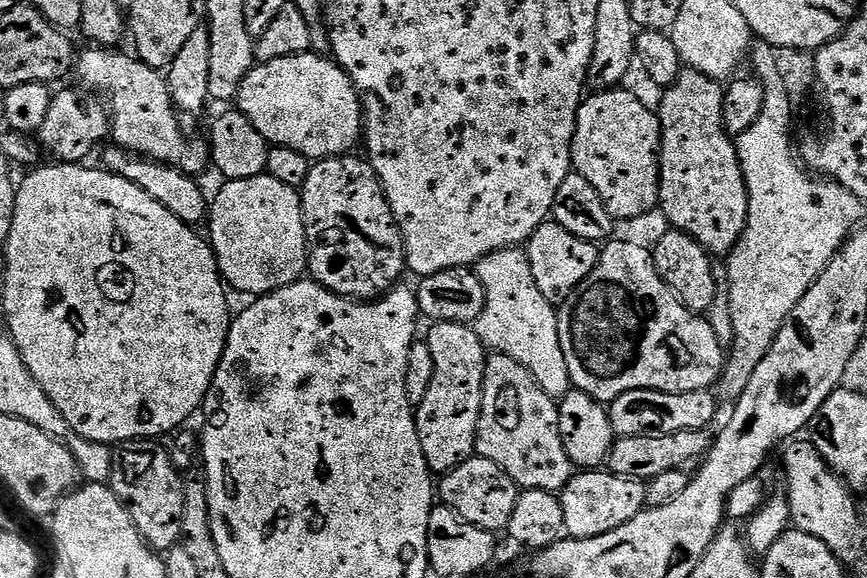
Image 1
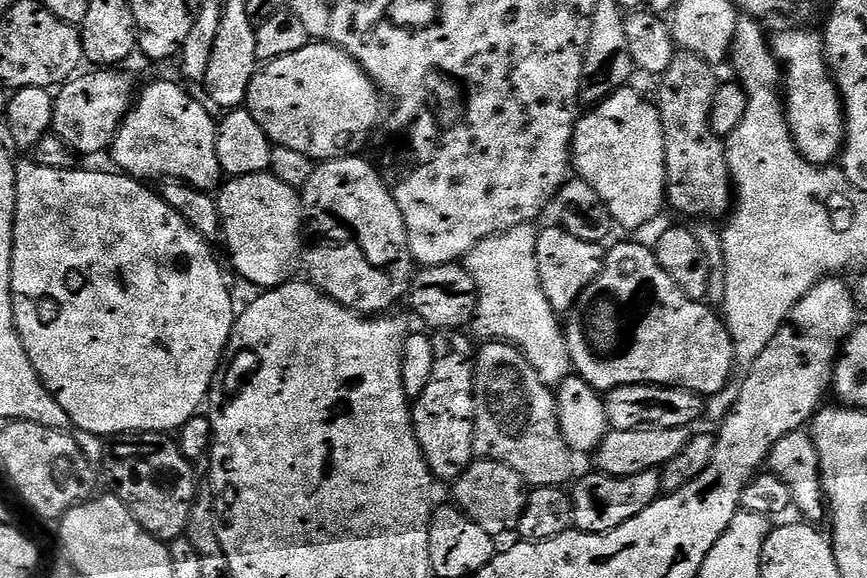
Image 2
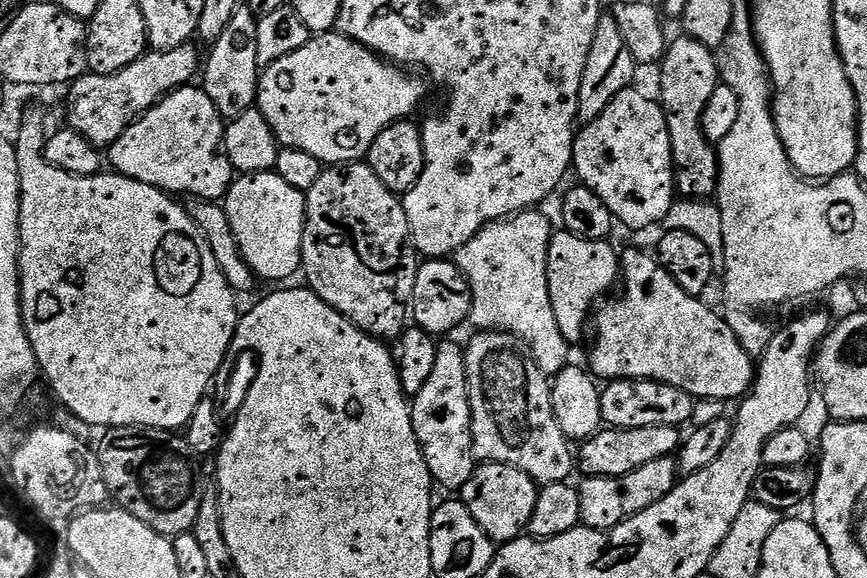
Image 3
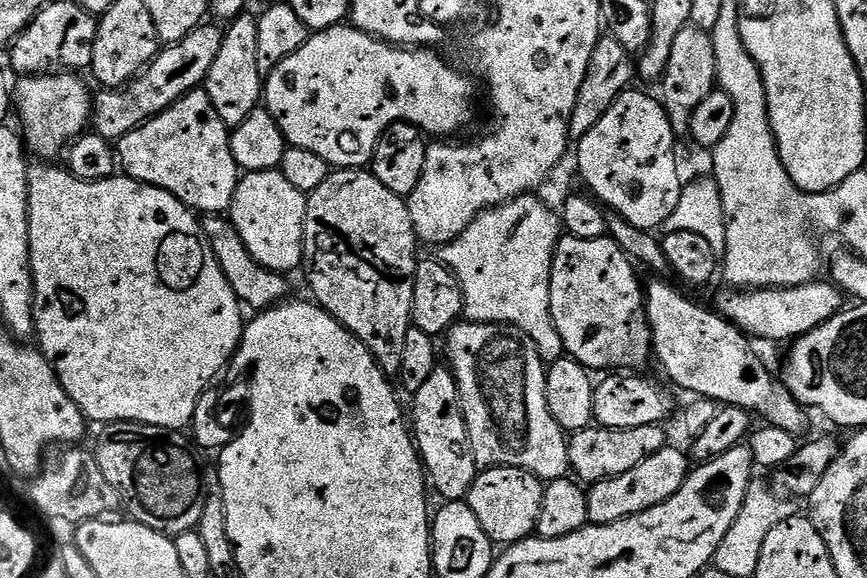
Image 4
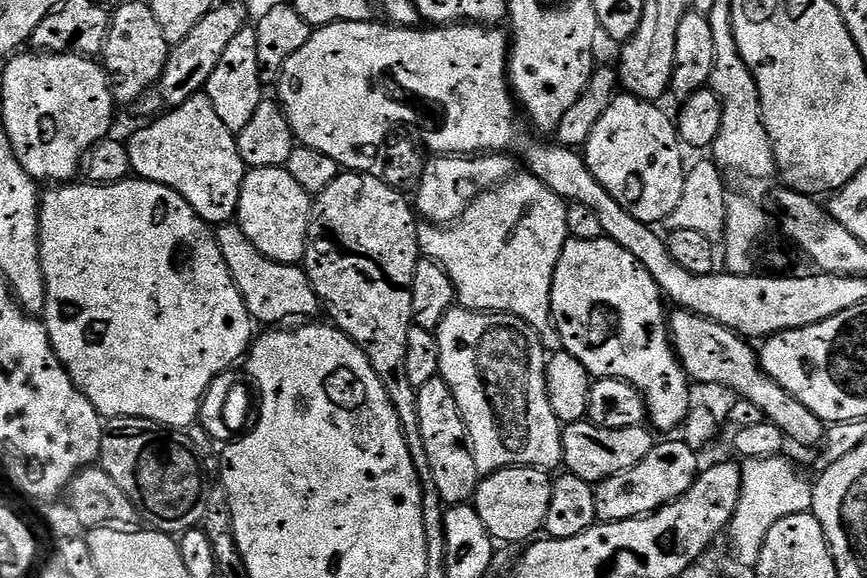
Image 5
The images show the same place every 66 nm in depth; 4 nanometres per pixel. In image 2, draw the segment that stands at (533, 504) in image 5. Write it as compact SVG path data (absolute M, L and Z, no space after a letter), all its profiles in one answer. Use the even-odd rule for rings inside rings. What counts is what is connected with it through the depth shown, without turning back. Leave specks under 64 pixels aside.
M473 459L472 465L467 468L451 485L455 507L466 513L486 534L494 538L501 538L508 531L515 529L522 518L522 510L528 501L529 489L518 470L510 470L497 460Z

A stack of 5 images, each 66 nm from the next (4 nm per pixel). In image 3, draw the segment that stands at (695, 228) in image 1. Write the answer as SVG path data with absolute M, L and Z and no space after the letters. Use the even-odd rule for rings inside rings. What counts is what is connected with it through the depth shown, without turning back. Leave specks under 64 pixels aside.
M680 34L677 40L673 39L669 43L664 58L658 65L658 71L658 99L670 130L677 193L684 198L715 197L720 182L720 161L717 149L708 143L702 128L702 112L706 110L706 102L710 102L710 94L714 94L714 90L722 82L717 53L692 36Z

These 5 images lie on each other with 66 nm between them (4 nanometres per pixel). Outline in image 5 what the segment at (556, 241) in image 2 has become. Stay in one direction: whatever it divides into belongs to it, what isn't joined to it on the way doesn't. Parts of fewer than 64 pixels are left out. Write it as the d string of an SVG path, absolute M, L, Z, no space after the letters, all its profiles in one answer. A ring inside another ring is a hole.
M569 238L566 242L566 246L558 258L558 266L554 270L554 278L552 279L552 323L555 324L556 332L560 335L561 349L569 352L574 358L578 358L578 362L582 362L582 366L586 366L589 376L593 378L618 378L637 388L644 396L646 416L650 421L651 427L657 433L668 432L664 434L672 434L675 433L672 432L675 428L677 431L684 424L688 412L694 407L694 400L692 400L693 385L690 383L684 367L680 365L680 360L676 356L676 350L672 346L670 316L667 311L664 313L664 304L666 305L665 297L660 291L658 282L654 282L654 278L650 278L650 270L646 270L646 266L642 266L642 262L638 262L638 258L634 258L634 254L628 253L627 250L622 250L622 246L618 246L618 242L607 238L599 240L574 240Z

